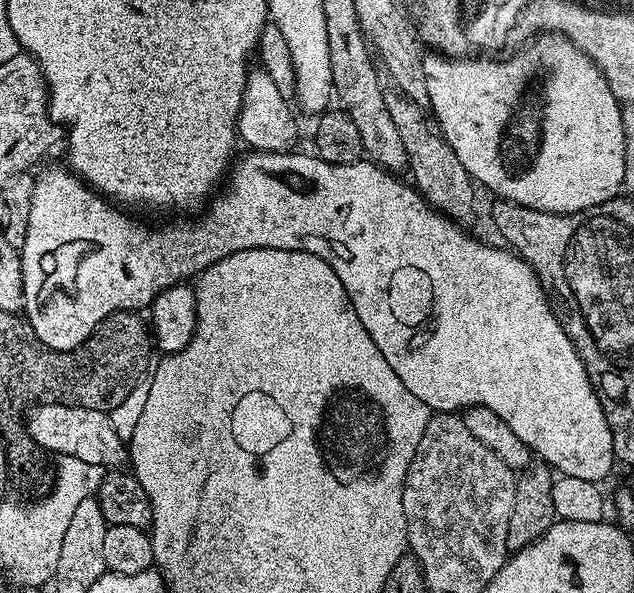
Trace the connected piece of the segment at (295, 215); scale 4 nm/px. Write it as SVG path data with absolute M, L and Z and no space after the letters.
M246 151L246 156L241 161L238 159L228 173L229 189L225 193L222 191L196 217L198 220L194 224L177 224L174 228L149 229L147 225L132 220L129 217L132 215L128 211L122 210L118 205L106 200L100 192L94 192L80 176L74 174L68 167L49 168L46 172L36 173L31 194L31 218L27 218L27 238L19 249L25 296L24 319L32 325L34 334L46 347L60 349L62 352L75 350L80 344L85 343L85 339L95 330L95 326L99 326L99 322L103 322L103 318L107 318L112 312L137 312L142 310L141 308L148 309L154 298L163 290L174 288L177 284L196 277L215 262L219 262L239 250L274 248L275 250L310 252L323 258L323 262L327 262L331 266L331 270L335 270L335 274L339 274L339 282L343 282L343 290L347 290L347 298L351 298L351 306L355 306L355 314L359 314L359 322L363 326L363 330L367 330L367 334L371 334L371 342L375 342L375 346L379 346L379 354L383 354L383 358L387 358L387 366L391 366L391 370L395 370L395 374L399 374L399 382L403 382L403 386L407 386L407 390L411 390L411 394L415 394L415 398L419 398L419 402L426 404L434 413L457 414L466 408L478 406L487 410L495 410L495 414L499 414L499 418L503 418L503 422L507 422L507 426L511 426L511 430L515 430L519 442L526 444L534 457L540 458L560 475L596 482L603 481L604 476L612 470L613 464L615 465L611 430L607 426L607 418L603 414L603 406L599 402L597 391L591 386L587 370L583 366L571 338L565 333L564 323L559 319L558 313L543 287L542 277L534 272L533 265L521 259L508 247L488 248L483 241L468 236L465 233L468 231L462 225L448 220L442 212L436 212L421 197L421 193L413 187L412 183L405 181L404 184L401 178L394 173L368 159L362 158L355 161L354 164L332 164L319 159L316 154L309 153L308 156L307 153L301 151Z

